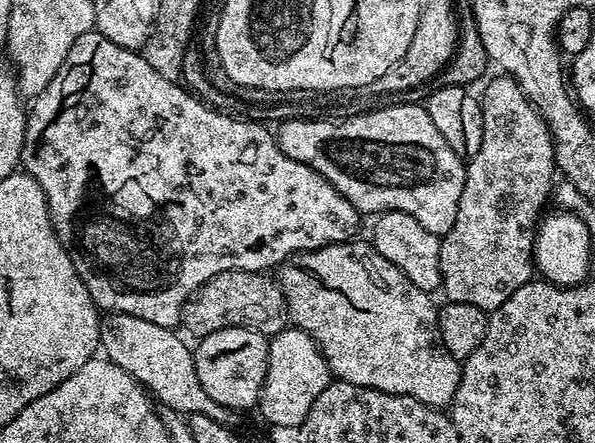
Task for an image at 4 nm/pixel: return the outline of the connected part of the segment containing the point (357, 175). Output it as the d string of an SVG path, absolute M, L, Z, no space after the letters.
M405 104L387 105L384 109L373 109L370 113L361 113L358 117L346 117L342 121L333 119L325 121L283 121L277 126L276 140L278 147L284 151L284 155L288 155L288 159L296 159L300 163L312 167L320 175L324 175L324 179L328 179L328 183L332 183L332 187L336 187L336 191L340 191L340 195L344 195L344 199L348 199L348 203L352 203L352 207L356 207L359 214L371 213L371 215L377 215L387 213L389 209L404 211L408 215L412 215L412 219L416 219L416 223L420 223L420 227L425 227L426 230L432 231L441 239L446 236L448 231L452 231L452 223L456 223L456 211L460 211L460 191L464 191L466 166L463 158L458 157L456 151L452 151L452 147L448 147L448 143L444 143L444 135L440 135L440 131L436 131L436 123L432 123L425 104Z

